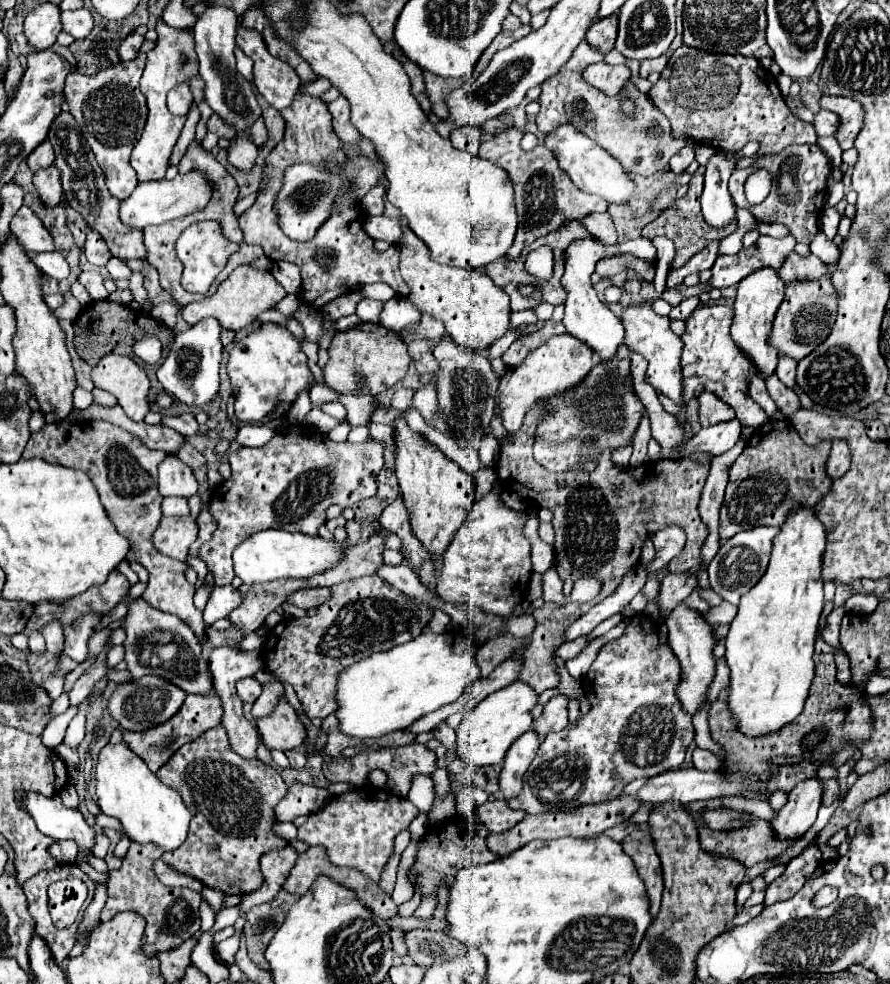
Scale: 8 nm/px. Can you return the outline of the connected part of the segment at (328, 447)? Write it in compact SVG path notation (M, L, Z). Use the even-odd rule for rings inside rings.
M276 434L260 448L238 448L230 452L232 476L220 484L212 496L208 510L216 522L212 540L202 544L200 558L216 576L216 586L232 582L232 552L254 532L280 528L286 532L302 532L318 536L318 528L326 522L330 504L354 506L356 502L376 494L376 476L382 470L384 444L366 440L364 444L336 444L328 436L318 434Z

